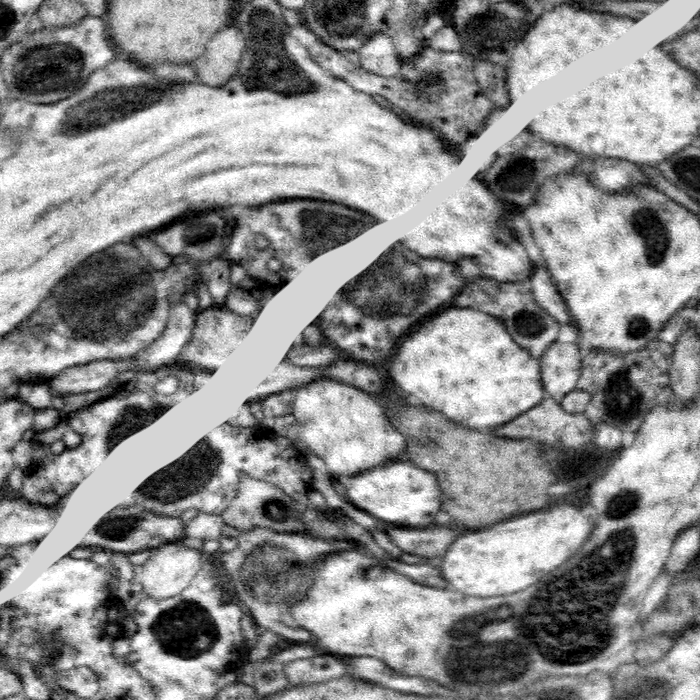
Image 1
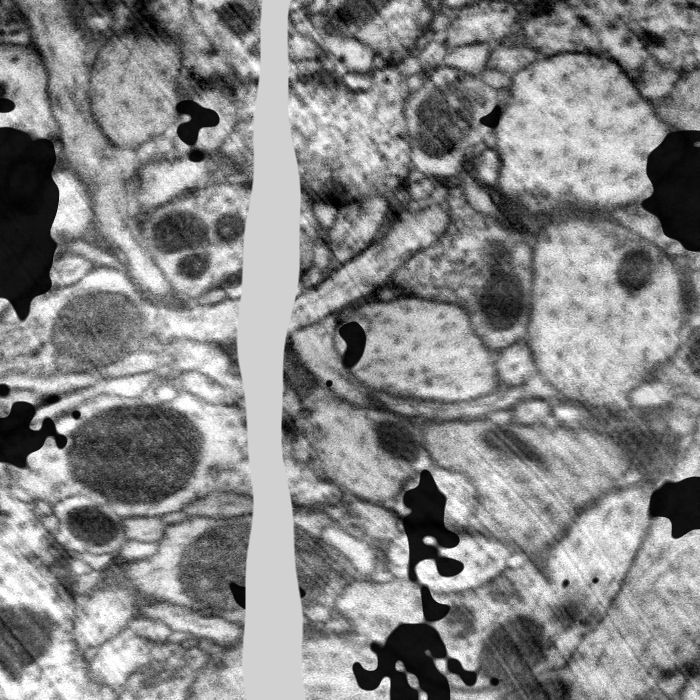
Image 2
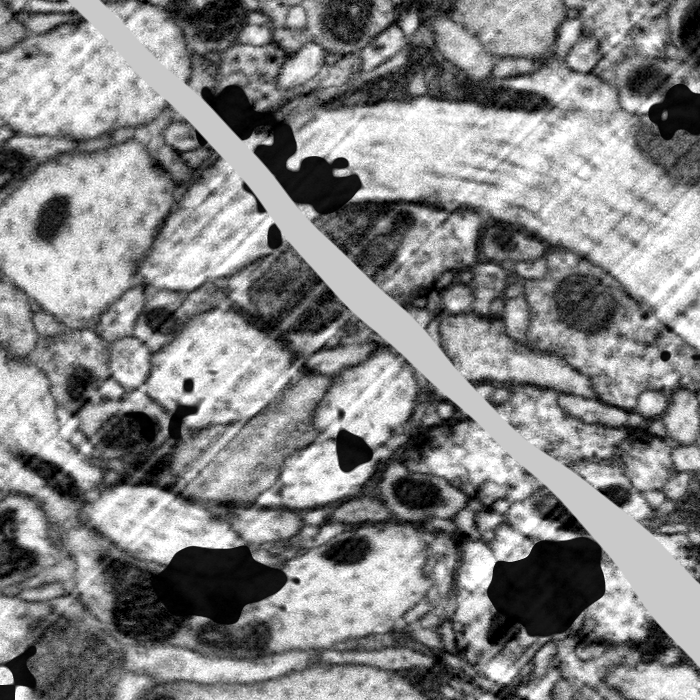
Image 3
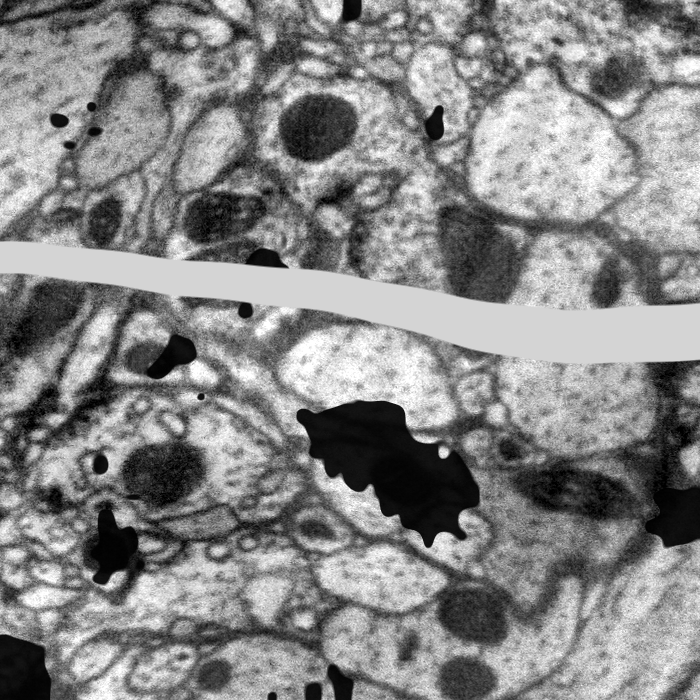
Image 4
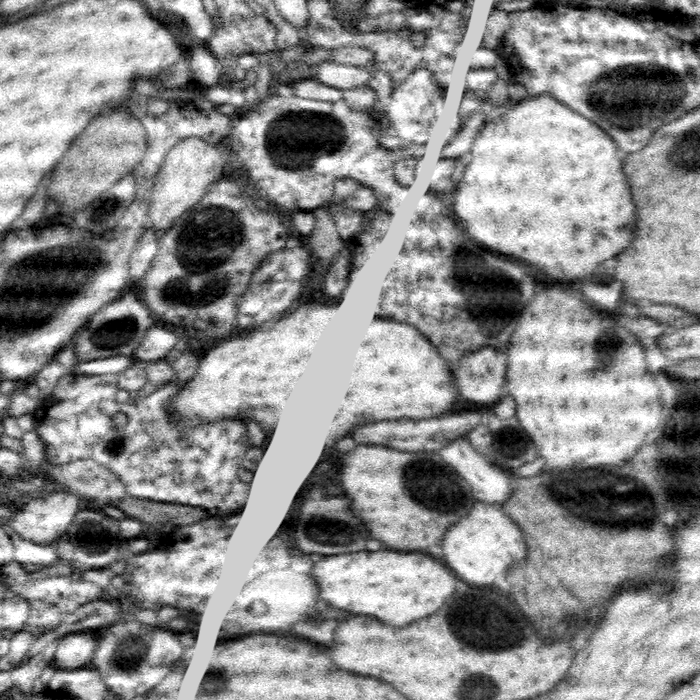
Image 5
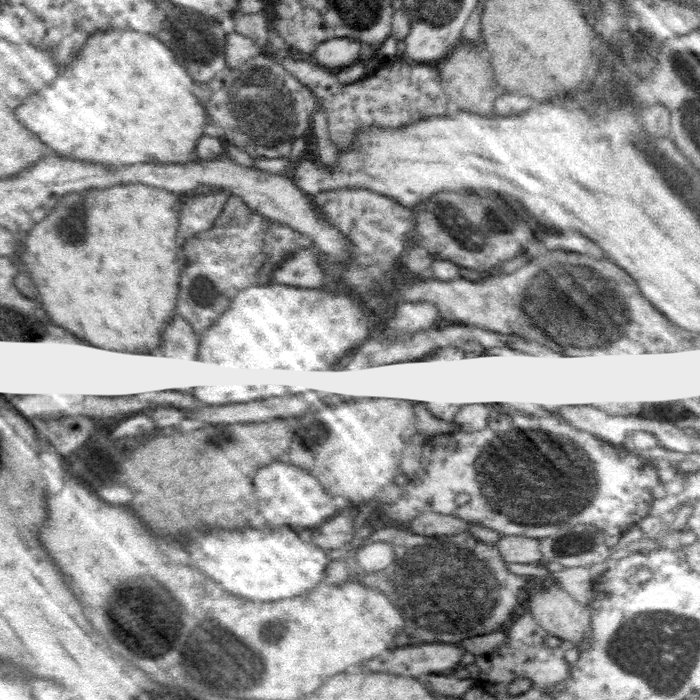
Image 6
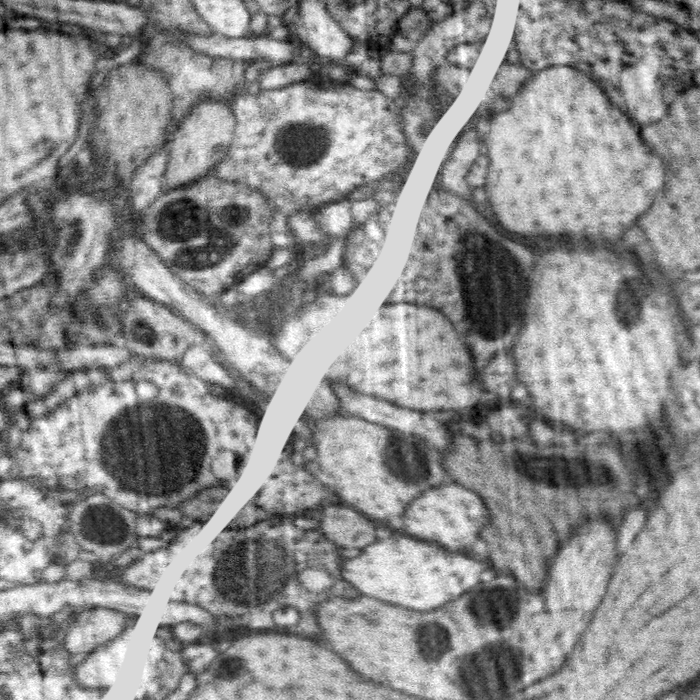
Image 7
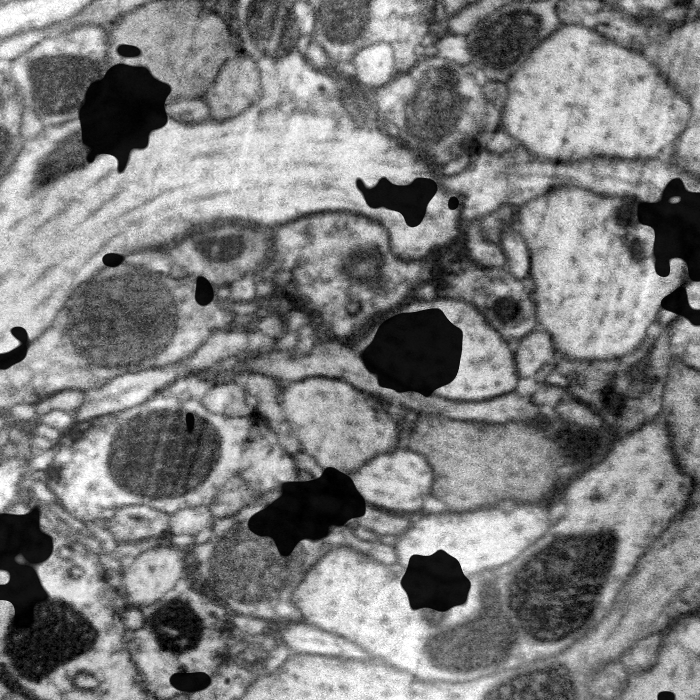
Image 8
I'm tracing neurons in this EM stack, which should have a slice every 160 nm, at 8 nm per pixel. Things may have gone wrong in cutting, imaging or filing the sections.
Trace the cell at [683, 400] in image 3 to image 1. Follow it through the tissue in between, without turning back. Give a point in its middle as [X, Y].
[5, 425]

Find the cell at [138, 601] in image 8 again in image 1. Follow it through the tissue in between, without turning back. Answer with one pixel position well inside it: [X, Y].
[169, 571]

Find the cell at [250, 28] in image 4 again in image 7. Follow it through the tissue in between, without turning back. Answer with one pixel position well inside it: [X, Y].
[222, 10]

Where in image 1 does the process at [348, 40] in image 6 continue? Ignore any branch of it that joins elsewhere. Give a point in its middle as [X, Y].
[377, 58]

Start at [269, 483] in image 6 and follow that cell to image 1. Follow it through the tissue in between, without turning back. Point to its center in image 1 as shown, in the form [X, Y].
[409, 497]

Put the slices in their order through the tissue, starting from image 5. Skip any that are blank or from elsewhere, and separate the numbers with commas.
5, 4, 7, 2, 6, 8, 1, 3

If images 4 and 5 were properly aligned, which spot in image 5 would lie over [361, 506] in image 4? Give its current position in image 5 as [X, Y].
[385, 504]

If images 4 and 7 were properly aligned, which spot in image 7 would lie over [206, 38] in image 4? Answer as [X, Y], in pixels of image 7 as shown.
[194, 55]

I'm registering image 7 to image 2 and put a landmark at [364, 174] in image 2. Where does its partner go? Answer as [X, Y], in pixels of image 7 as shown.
[336, 167]

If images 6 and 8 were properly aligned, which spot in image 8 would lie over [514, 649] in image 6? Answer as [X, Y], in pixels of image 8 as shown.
[185, 627]

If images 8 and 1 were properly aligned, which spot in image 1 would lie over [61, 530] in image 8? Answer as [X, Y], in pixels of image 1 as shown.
[51, 518]

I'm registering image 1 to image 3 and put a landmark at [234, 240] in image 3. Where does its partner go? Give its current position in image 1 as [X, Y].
[461, 237]

